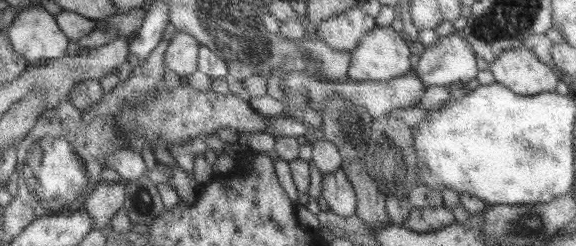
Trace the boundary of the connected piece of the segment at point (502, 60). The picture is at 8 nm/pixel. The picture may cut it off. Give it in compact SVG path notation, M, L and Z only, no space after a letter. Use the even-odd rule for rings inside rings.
M526 45L501 52L499 58L491 62L489 70L493 73L495 82L520 95L557 91L559 78L551 65L543 64Z

